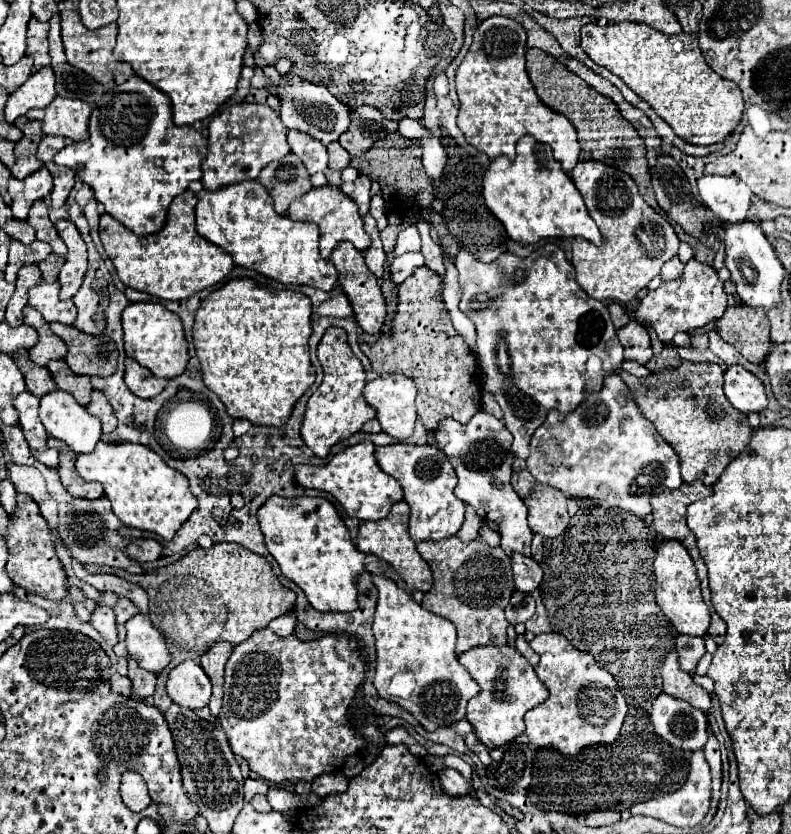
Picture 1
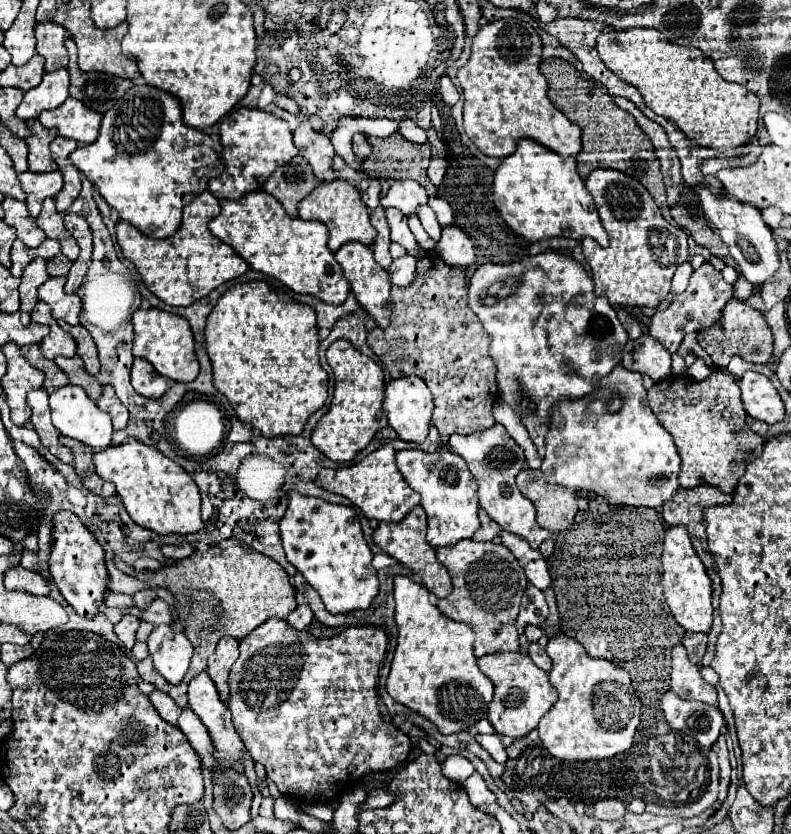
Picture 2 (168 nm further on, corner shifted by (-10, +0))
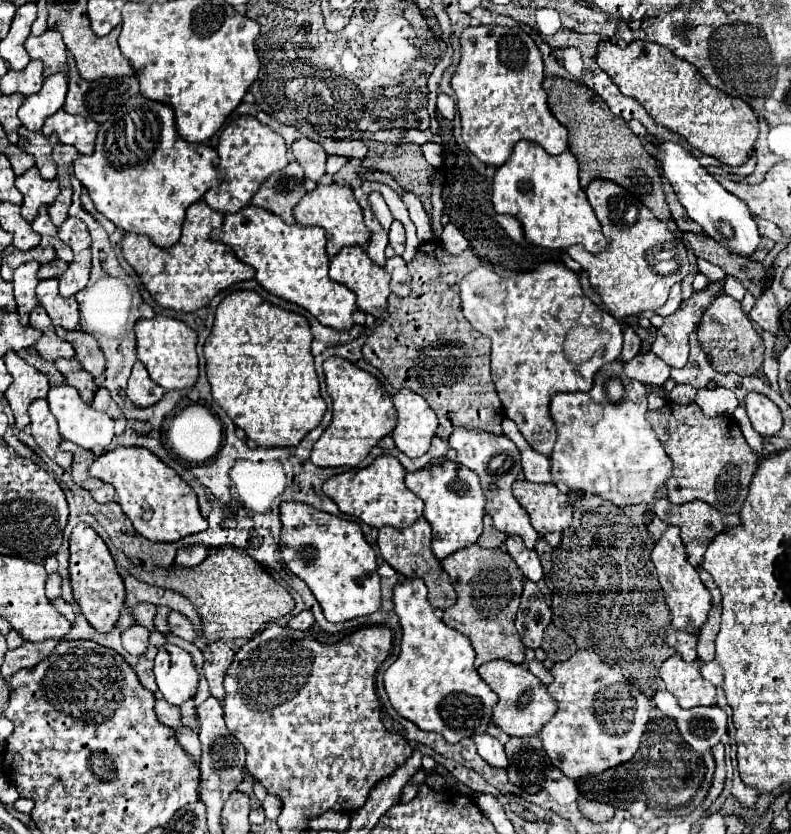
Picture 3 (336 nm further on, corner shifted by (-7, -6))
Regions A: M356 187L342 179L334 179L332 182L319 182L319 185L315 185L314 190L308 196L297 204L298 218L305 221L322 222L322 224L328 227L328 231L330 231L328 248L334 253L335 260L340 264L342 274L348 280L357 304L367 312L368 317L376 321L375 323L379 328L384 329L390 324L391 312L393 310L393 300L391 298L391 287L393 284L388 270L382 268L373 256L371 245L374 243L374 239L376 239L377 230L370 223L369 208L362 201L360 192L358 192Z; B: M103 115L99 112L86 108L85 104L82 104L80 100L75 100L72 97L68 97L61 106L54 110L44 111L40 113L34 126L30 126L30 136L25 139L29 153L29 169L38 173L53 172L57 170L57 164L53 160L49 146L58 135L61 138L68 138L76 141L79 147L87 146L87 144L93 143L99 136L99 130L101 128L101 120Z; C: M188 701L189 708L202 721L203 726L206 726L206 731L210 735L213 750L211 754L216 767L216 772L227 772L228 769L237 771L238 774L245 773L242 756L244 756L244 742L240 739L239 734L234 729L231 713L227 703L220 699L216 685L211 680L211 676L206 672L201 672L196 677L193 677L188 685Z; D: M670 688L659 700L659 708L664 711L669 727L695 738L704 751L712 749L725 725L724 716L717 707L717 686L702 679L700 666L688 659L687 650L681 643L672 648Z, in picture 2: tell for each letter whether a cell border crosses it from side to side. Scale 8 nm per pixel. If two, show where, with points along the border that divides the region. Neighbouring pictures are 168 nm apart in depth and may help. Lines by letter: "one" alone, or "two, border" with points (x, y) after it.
A: two, border (370, 246), (361, 241), (346, 241), (334, 253)
B: two, border (37, 121), (48, 128), (54, 127), (58, 134)
C: one
D: two, border (671, 688), (682, 698), (694, 699), (716, 706)

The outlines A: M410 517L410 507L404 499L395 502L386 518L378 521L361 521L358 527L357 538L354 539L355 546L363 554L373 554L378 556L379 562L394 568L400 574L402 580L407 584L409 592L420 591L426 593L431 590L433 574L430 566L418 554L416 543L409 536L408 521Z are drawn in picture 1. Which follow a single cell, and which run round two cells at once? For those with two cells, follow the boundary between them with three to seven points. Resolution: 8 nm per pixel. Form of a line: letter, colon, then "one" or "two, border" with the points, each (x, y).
A: one

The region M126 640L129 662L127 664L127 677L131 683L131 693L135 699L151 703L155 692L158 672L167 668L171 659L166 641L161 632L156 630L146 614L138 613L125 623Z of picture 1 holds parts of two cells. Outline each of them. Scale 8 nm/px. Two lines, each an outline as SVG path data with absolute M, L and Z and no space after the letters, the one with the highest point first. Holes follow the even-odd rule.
M138 613L132 616L125 627L128 658L135 659L140 668L156 675L168 667L171 652L148 615Z
M128 658L127 677L131 683L131 693L135 699L151 703L155 692L157 675L140 668L135 659Z

